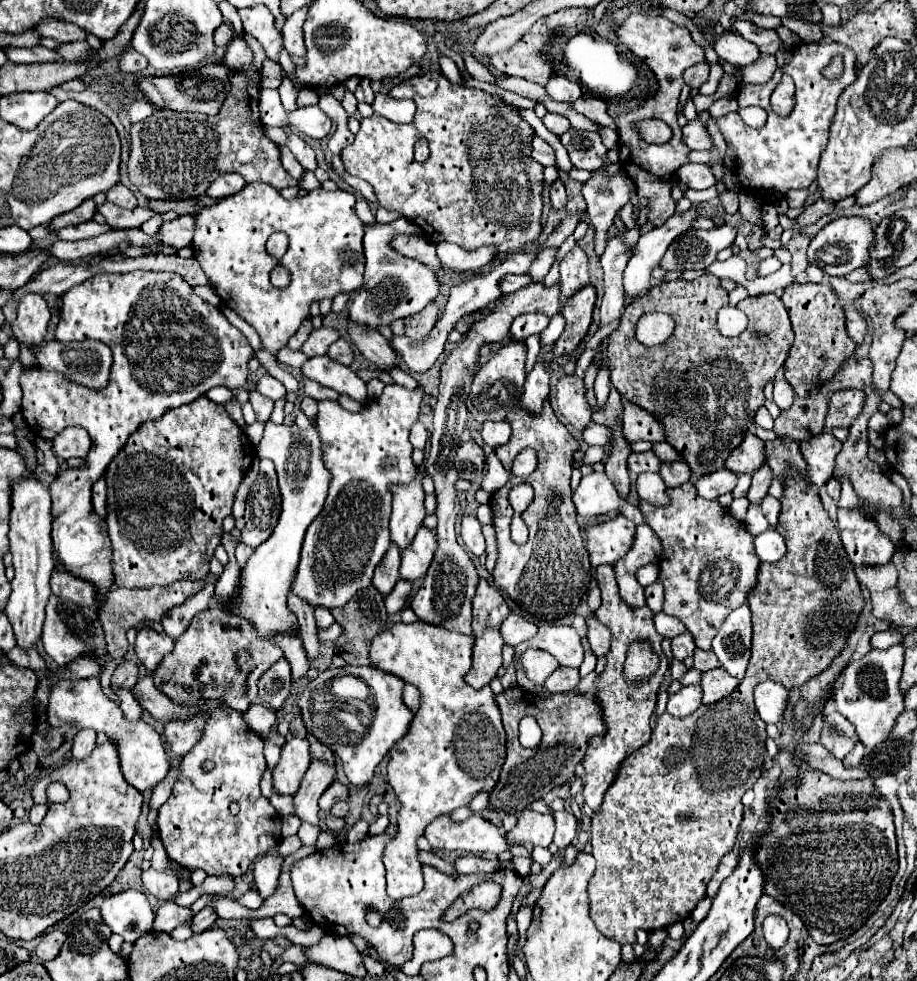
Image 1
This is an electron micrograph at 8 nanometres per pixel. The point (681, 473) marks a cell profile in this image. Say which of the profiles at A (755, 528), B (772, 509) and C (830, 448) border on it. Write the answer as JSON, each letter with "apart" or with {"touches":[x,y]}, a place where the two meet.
{"A":"apart","B":"apart","C":"apart"}

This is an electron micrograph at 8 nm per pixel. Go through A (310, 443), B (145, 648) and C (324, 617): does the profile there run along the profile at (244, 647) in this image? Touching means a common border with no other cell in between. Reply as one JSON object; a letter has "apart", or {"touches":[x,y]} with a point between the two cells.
{"A":{"touches":[247,619]},"B":{"touches":[164,656]},"C":"apart"}

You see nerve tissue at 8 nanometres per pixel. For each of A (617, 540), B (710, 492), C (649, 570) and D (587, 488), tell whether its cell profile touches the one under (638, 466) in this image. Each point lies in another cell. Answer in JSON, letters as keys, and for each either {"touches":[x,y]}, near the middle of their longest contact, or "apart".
{"A":"apart","B":"apart","C":"apart","D":"apart"}

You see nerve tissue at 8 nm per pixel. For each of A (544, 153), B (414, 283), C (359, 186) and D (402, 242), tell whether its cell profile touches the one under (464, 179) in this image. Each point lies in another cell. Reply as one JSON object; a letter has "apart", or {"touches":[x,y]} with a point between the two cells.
{"A":{"touches":[532,152]},"B":{"touches":[413,223]},"C":{"touches":[367,182]},"D":{"touches":[428,239]}}

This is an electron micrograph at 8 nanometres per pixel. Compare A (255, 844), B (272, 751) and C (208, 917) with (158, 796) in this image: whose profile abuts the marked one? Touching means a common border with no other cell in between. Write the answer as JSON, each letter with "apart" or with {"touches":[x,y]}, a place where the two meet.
{"A":{"touches":[172,785]},"B":"apart","C":"apart"}

